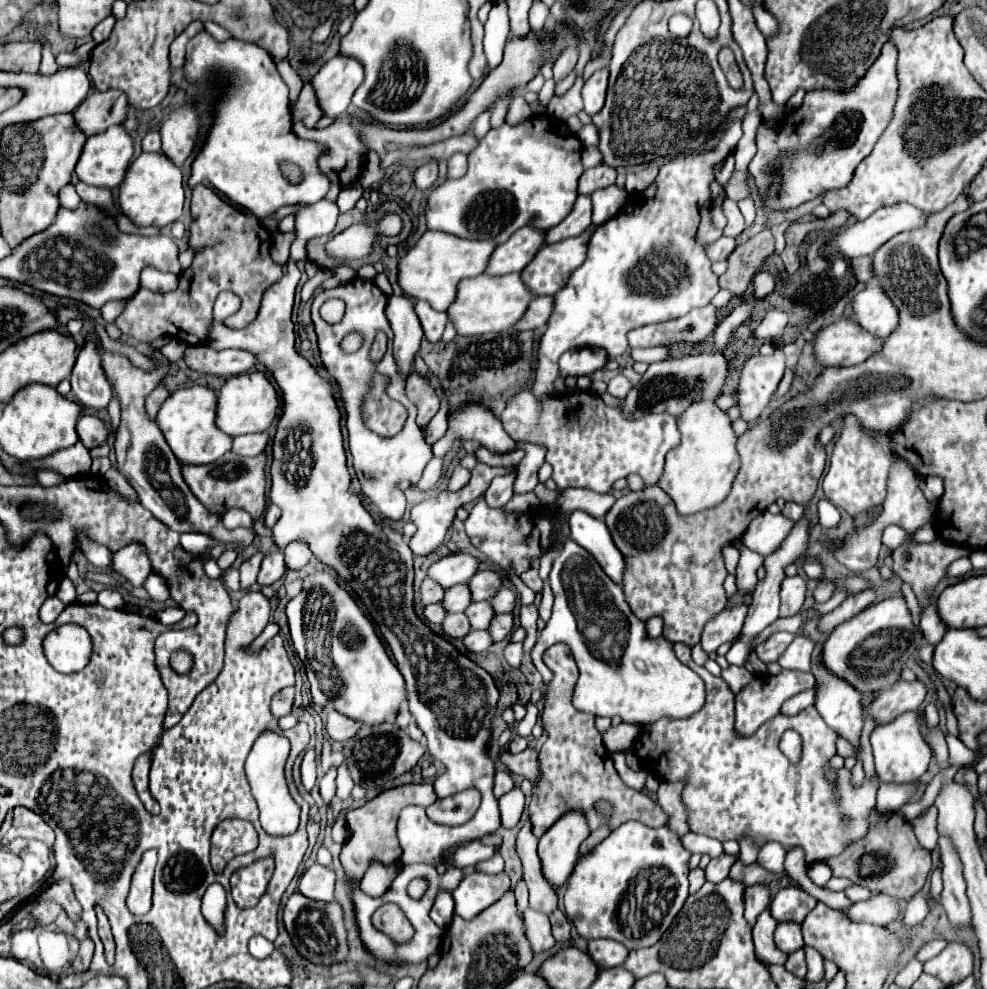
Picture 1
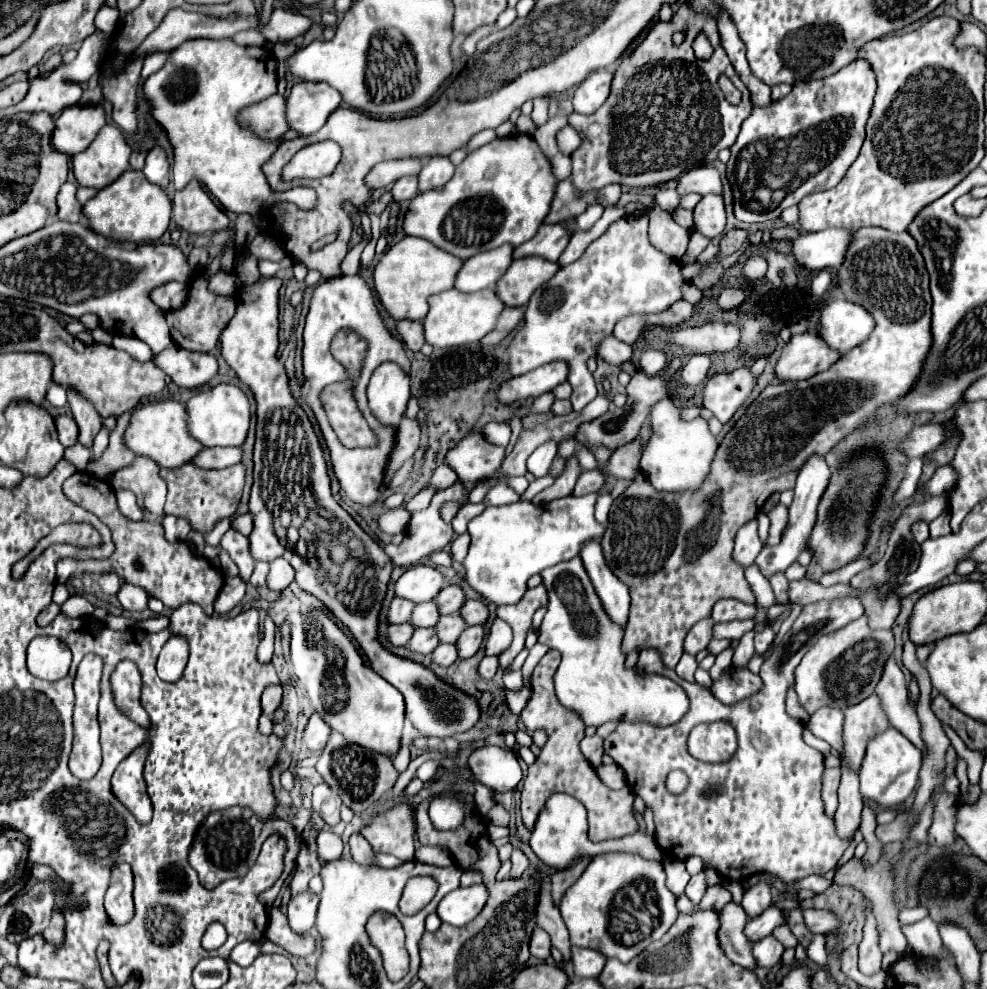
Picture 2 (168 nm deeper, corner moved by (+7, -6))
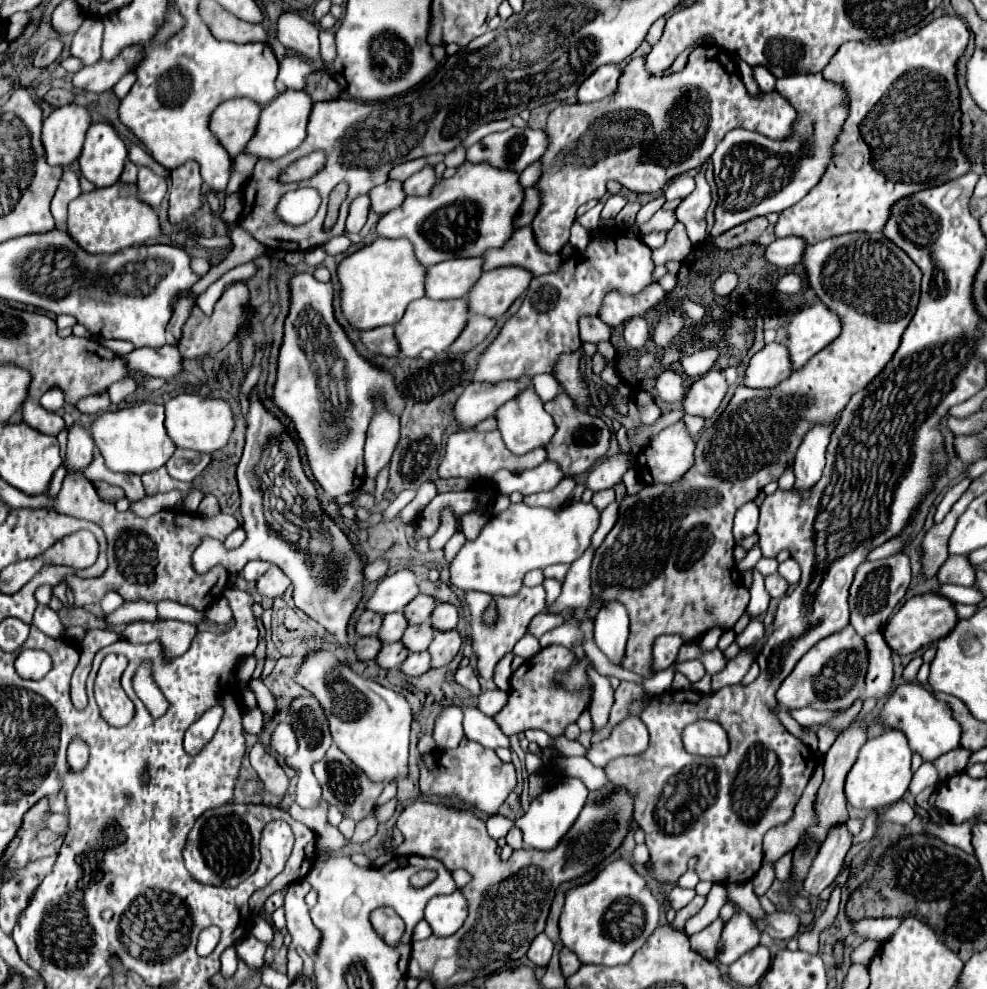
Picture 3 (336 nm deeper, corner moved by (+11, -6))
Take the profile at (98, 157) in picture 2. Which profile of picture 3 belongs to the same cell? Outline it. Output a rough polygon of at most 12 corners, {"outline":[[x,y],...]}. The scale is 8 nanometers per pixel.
{"outline":[[108,122],[88,128],[78,158],[96,186],[116,184],[126,146]]}

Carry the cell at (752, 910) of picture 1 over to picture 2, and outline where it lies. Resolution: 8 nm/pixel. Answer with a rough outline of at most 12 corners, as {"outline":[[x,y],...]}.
{"outline":[[736,902],[720,912],[720,944],[730,960],[754,970],[748,914]]}

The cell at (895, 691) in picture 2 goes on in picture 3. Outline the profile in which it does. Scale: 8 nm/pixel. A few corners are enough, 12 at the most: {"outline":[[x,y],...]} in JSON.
{"outline":[[880,632],[866,634],[864,696],[888,696],[892,650]]}

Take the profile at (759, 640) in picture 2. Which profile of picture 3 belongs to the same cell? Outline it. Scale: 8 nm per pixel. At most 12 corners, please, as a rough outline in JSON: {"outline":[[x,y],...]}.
{"outline":[[752,618],[736,636],[740,648],[752,646],[764,634],[762,622]]}

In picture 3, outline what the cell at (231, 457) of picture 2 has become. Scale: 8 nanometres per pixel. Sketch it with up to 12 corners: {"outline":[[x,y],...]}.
{"outline":[[176,450],[166,462],[174,480],[192,482],[208,464],[208,454]]}

